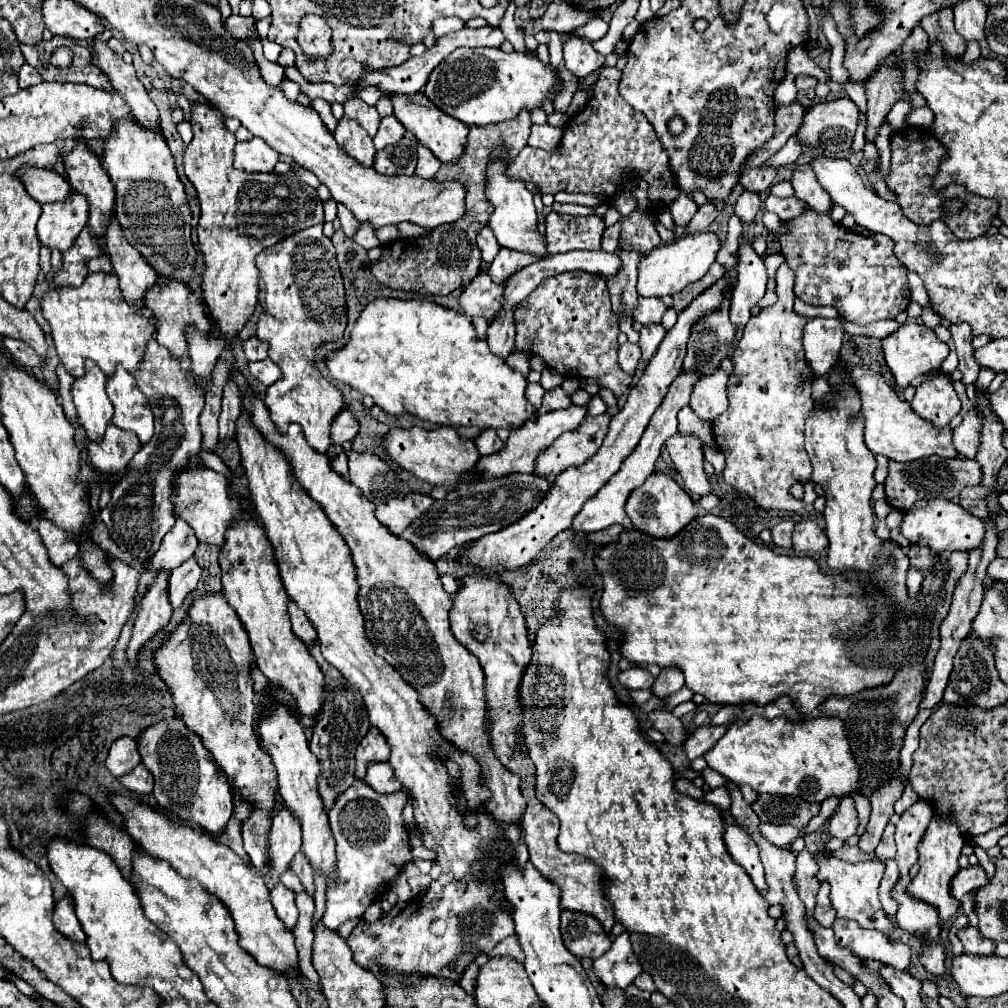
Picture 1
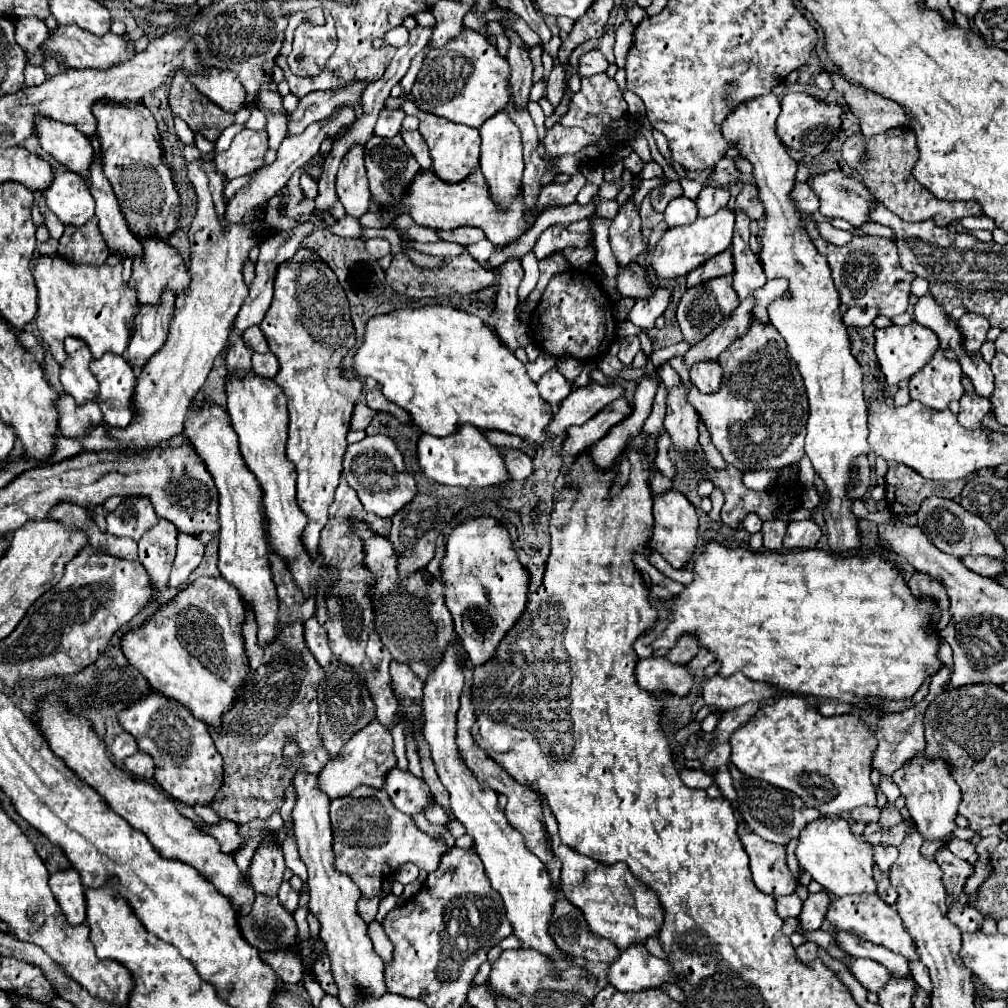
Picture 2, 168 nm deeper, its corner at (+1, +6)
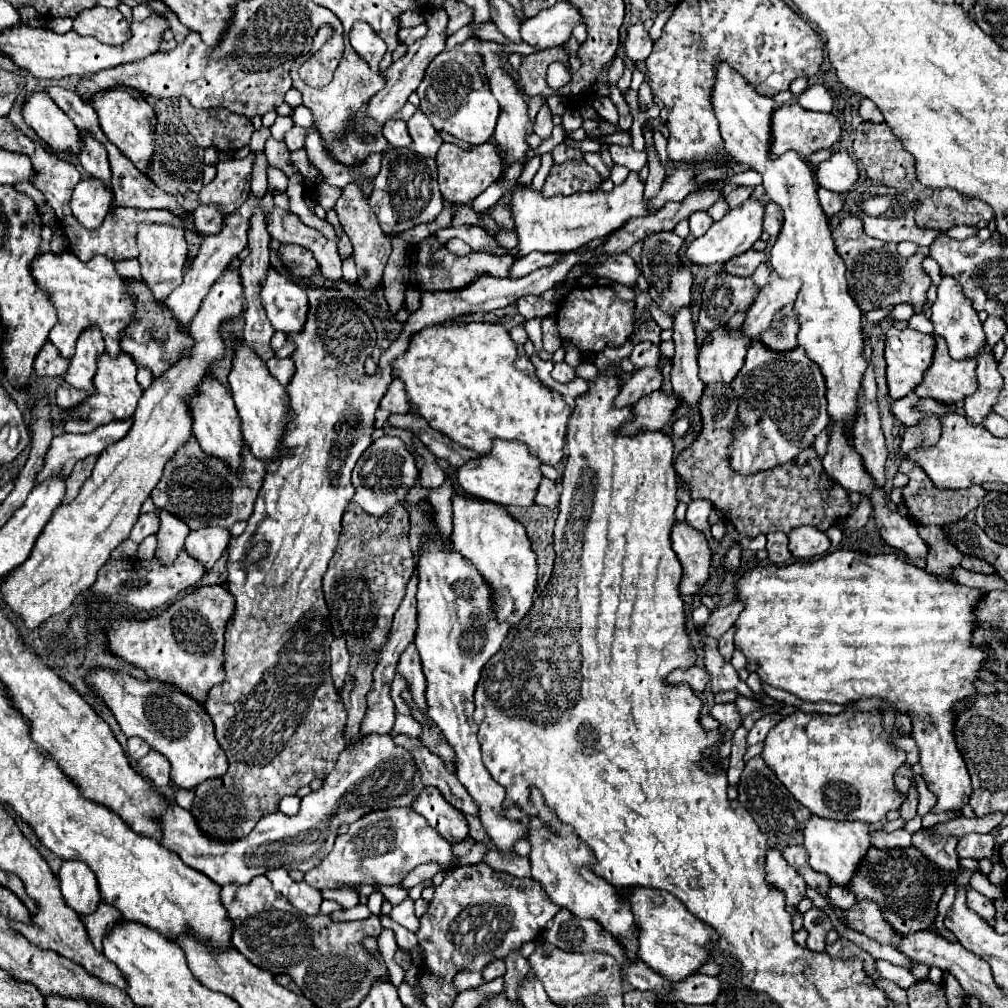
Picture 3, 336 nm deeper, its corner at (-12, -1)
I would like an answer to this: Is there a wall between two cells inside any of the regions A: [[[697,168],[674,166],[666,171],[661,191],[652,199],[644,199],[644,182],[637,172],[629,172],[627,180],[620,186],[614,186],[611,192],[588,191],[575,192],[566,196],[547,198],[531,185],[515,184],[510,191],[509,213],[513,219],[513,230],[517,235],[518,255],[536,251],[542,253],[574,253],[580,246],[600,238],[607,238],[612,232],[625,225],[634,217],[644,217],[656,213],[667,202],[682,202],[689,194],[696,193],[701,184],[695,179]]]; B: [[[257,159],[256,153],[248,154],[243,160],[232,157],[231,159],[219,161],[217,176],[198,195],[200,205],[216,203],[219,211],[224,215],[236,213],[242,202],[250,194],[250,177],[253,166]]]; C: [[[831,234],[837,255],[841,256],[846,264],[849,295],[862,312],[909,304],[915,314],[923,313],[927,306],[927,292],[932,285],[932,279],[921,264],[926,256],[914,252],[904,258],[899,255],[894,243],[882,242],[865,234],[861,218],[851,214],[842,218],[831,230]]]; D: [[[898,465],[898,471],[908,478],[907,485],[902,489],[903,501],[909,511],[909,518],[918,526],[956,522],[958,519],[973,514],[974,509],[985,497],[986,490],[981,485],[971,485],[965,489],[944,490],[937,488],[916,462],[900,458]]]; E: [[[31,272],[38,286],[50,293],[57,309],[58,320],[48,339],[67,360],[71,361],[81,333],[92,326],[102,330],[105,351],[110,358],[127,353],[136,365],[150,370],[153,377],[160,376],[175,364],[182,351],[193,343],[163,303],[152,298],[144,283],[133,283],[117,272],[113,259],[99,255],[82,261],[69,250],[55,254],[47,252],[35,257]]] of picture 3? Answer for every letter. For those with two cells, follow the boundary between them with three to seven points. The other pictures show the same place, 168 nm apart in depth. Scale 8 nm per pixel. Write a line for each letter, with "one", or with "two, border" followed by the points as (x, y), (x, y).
A: one
B: one
C: one
D: one
E: two, border (126, 279), (127, 290), (135, 299), (136, 312), (120, 335), (119, 344), (122, 352)

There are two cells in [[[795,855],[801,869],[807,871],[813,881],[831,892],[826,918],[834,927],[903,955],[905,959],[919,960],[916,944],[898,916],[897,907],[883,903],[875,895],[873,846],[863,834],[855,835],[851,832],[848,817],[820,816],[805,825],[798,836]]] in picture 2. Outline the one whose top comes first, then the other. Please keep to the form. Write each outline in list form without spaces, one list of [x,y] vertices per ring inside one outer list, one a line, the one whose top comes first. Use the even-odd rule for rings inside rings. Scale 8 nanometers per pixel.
[[[844,815],[820,816],[805,825],[798,836],[795,855],[801,869],[807,871],[813,881],[829,890],[832,897],[876,892],[873,846],[863,834],[851,832],[850,819]]]
[[[854,894],[837,898],[832,897],[826,918],[839,930],[885,947],[887,950],[903,955],[905,959],[919,960],[916,944],[914,944],[912,936],[898,916],[897,907],[883,903],[878,895]]]

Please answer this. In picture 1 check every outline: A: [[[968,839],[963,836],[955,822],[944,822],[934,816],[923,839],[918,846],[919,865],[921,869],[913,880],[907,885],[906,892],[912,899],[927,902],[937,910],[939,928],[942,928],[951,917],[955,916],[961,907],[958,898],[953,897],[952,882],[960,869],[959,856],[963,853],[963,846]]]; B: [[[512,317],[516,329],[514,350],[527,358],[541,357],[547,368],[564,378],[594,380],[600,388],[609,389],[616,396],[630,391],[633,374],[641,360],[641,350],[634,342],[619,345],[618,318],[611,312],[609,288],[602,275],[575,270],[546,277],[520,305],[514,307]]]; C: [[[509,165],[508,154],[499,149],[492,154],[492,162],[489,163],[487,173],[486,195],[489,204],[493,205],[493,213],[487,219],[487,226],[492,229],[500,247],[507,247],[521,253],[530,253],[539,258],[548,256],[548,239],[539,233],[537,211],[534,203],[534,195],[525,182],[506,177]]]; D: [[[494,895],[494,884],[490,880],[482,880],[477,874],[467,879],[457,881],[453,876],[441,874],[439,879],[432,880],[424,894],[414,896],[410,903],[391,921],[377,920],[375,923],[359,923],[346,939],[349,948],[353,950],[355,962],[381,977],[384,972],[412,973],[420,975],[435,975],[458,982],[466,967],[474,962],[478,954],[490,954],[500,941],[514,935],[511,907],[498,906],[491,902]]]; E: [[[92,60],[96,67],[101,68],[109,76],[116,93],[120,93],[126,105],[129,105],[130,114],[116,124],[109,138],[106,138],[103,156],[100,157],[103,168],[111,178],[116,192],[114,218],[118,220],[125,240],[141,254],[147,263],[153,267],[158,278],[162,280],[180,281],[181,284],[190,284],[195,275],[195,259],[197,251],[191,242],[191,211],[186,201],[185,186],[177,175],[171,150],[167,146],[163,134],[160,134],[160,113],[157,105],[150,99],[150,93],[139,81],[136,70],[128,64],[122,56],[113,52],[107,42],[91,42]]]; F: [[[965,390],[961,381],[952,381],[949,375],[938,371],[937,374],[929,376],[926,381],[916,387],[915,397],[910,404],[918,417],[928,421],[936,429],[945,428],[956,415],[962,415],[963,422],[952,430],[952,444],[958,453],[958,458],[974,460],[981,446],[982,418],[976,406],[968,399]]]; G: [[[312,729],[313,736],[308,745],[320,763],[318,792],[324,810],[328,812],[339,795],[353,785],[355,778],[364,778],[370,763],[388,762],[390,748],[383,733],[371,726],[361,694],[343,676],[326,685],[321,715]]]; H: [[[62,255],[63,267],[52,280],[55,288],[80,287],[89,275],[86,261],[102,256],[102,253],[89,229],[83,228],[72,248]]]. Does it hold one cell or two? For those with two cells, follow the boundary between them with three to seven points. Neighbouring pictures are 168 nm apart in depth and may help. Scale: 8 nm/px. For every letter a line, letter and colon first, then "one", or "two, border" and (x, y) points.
A: one
B: two, border (620, 345), (617, 350), (616, 361), (632, 376)
C: one
D: one
E: two, border (129, 114), (141, 127), (159, 132)
F: two, border (952, 381), (954, 391), (961, 403), (960, 413)
G: two, border (371, 726), (356, 744), (353, 753), (356, 777)
H: one

